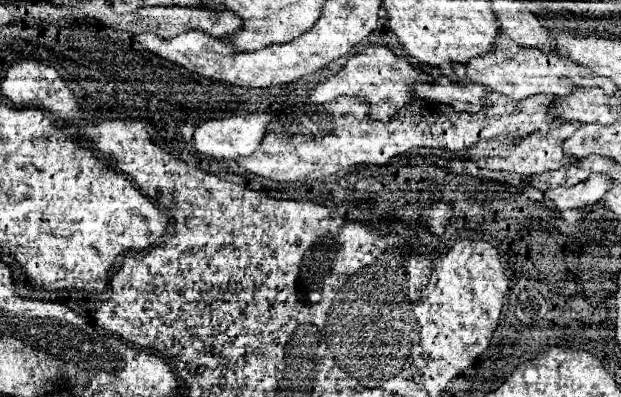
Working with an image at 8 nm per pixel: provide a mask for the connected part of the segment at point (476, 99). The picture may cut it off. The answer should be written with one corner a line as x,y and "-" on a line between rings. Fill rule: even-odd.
440,75
432,87
416,87
420,95
424,95
426,101
432,103
446,103
452,105
454,109
460,111
478,111
482,107
484,97
488,91
480,85
464,85
464,83
454,83
450,77

